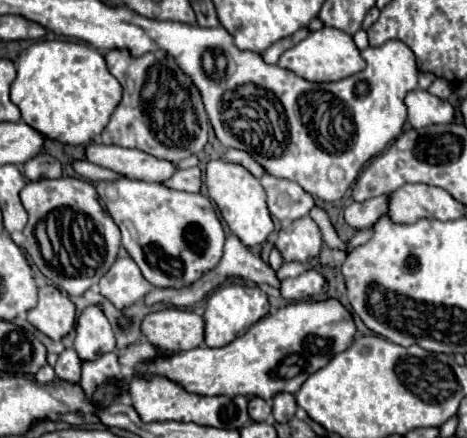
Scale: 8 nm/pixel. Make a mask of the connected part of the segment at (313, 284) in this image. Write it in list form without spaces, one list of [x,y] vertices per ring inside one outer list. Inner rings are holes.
[[[309,270],[309,272],[303,272],[297,278],[281,280],[279,292],[289,302],[301,302],[301,300],[309,300],[309,298],[321,294],[325,288],[327,288],[325,278],[319,272]]]

